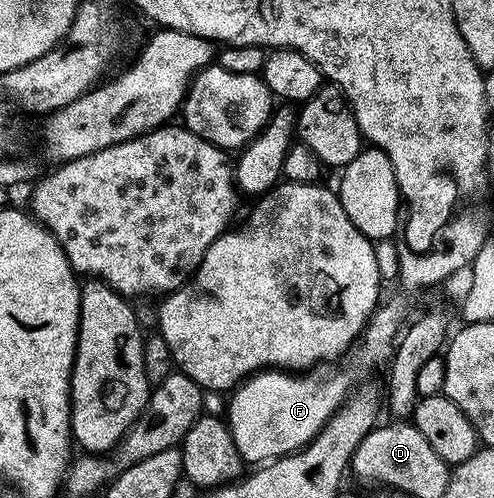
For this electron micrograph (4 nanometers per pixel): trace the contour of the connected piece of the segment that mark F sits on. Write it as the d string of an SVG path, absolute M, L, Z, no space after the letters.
M320 364L301 373L264 369L239 384L229 396L226 422L240 458L249 464L266 463L307 446L353 390L351 377L334 368Z

